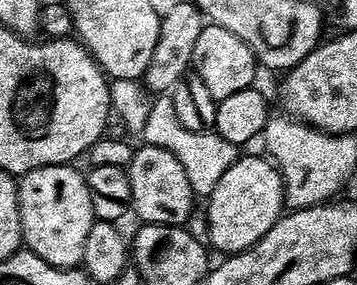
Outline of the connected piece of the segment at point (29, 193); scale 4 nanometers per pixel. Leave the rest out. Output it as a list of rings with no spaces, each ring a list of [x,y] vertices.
[[[76,165],[44,166],[20,175],[17,188],[21,241],[24,249],[47,260],[47,264],[62,268],[77,268],[82,265],[83,250],[87,234],[95,221],[91,208],[91,192],[85,183],[85,174],[76,170]]]

